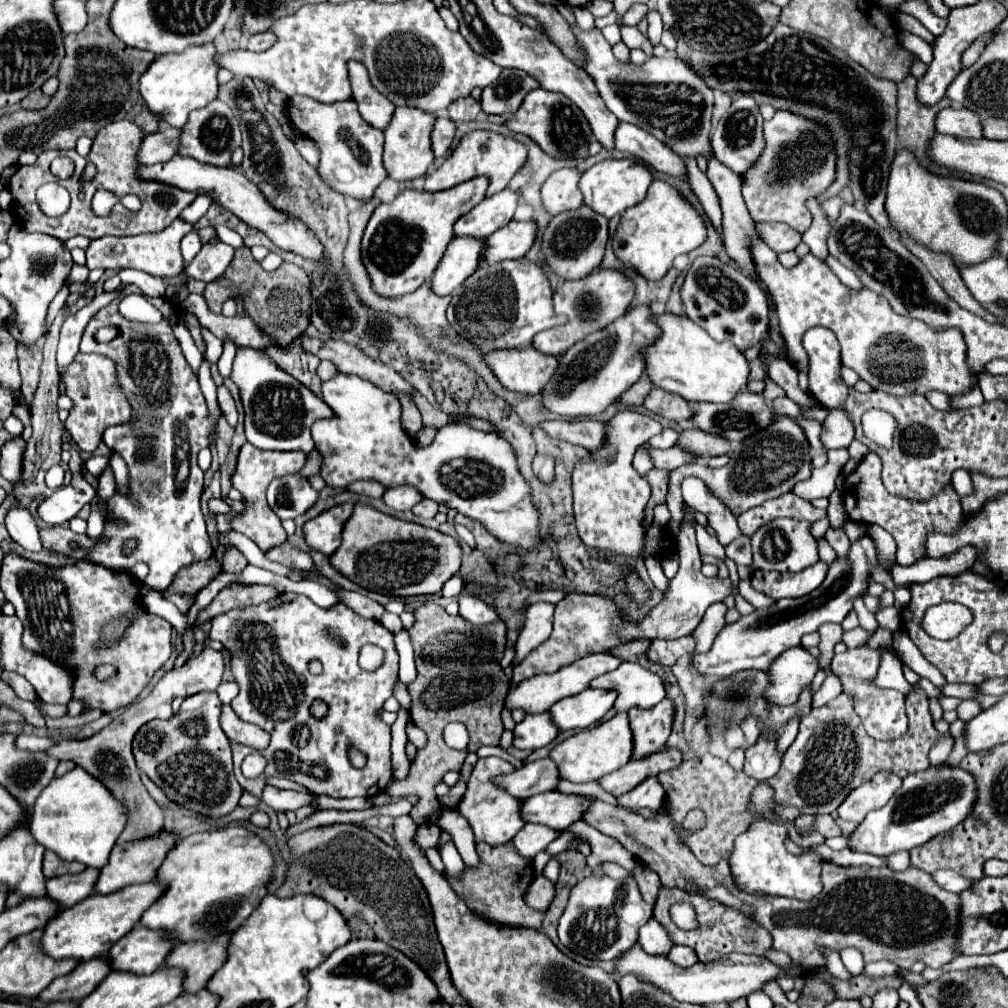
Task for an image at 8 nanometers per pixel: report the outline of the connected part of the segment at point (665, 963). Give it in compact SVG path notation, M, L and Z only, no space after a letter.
M635 943L629 951L625 951L625 955L619 955L619 959L615 961L615 975L617 977L633 975L633 977L641 979L643 983L653 983L657 989L673 995L677 1001L699 1003L699 1005L747 997L749 993L761 989L765 981L777 979L779 973L781 973L781 969L775 963L771 963L769 959L757 957L757 955L743 955L743 953L725 955L719 961L695 963L693 967L683 969L683 967L673 965L673 961L669 961L665 955L645 953L639 943Z

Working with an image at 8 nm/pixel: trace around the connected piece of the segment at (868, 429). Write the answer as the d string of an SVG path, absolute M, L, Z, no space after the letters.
M871 409L863 415L863 431L867 439L875 441L881 447L891 447L893 445L893 435L897 431L897 419L885 411Z

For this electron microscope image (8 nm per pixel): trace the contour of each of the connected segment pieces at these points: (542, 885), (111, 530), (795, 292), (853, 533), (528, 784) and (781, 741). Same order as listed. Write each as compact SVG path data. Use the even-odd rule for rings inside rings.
M543 875L537 877L529 885L529 891L525 891L525 901L529 903L529 907L533 907L541 913L545 913L549 909L553 897L555 897L555 885L549 879L545 879Z
M119 299L103 307L89 321L81 339L81 353L99 353L113 359L117 367L117 383L121 383L121 389L133 407L133 419L123 425L107 427L103 441L113 451L119 451L127 461L131 493L143 511L135 509L133 499L113 495L107 501L109 513L103 539L87 559L115 571L129 571L135 563L145 561L151 567L149 587L163 593L183 567L207 561L213 555L205 517L199 505L203 493L203 471L197 465L197 453L209 445L207 435L213 419L207 413L197 375L187 365L181 347L173 337L169 319L163 319L157 325L131 323L119 315L117 305ZM103 325L119 327L121 335L109 343L99 343L95 339L95 331ZM183 395L187 397L187 407L183 407ZM113 519L125 519L127 527L117 527ZM129 539L137 545L133 551L125 553L125 543Z
M751 239L751 255L757 267L757 277L767 285L775 305L777 305L777 317L779 317L779 327L781 335L785 339L785 349L787 349L787 361L797 367L799 371L809 371L805 361L801 363L801 357L805 357L805 349L801 347L801 337L809 327L823 325L831 329L839 343L841 343L841 363L849 369L853 369L863 381L867 381L873 389L891 393L891 395L925 395L927 391L941 391L947 393L949 397L963 395L971 391L977 385L977 375L969 371L965 363L965 339L961 331L957 329L945 329L945 331L933 331L927 323L921 323L919 319L909 319L903 315L897 315L891 307L889 301L883 295L877 295L875 291L869 291L867 287L861 287L859 291L853 291L845 287L837 275L831 271L831 267L815 257L813 253L807 253L795 267L785 269L777 253L765 245L763 239Z
M847 521L847 523L845 523L845 533L847 533L849 541L851 541L851 543L855 543L855 541L857 541L857 537L861 537L861 535L867 535L867 525L863 525L863 523L853 523L853 521Z
M539 759L533 763L525 763L521 769L513 773L493 777L493 783L497 787L509 791L509 795L517 799L527 799L537 793L553 791L557 789L557 781L559 781L559 773L551 759Z
M799 718L791 719L789 723L787 723L783 733L781 733L778 738L777 749L779 752L785 753L791 743L793 743L798 734L799 723Z

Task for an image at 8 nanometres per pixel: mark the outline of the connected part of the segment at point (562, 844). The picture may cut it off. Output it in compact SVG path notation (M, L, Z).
M563 831L562 835L558 837L556 840L554 840L552 843L550 843L545 851L551 856L555 857L559 853L566 850L568 844L573 841L574 839L577 839L578 837L575 836L572 833L569 833L569 831Z

